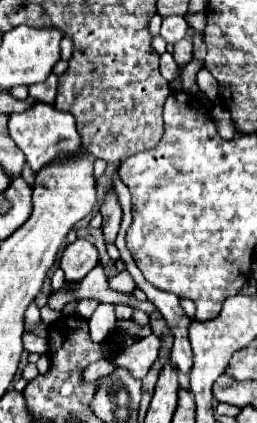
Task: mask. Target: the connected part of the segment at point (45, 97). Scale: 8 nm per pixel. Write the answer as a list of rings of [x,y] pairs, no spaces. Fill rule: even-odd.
[[[51,74],[45,82],[39,82],[35,86],[29,88],[29,96],[37,102],[45,102],[45,104],[53,104],[57,94],[57,76]]]

